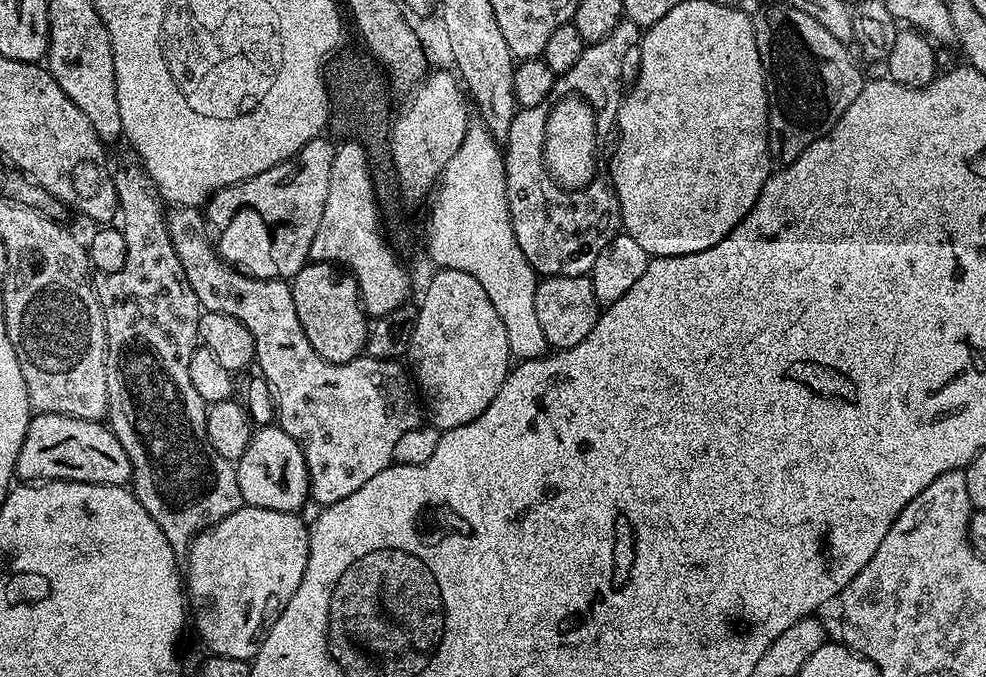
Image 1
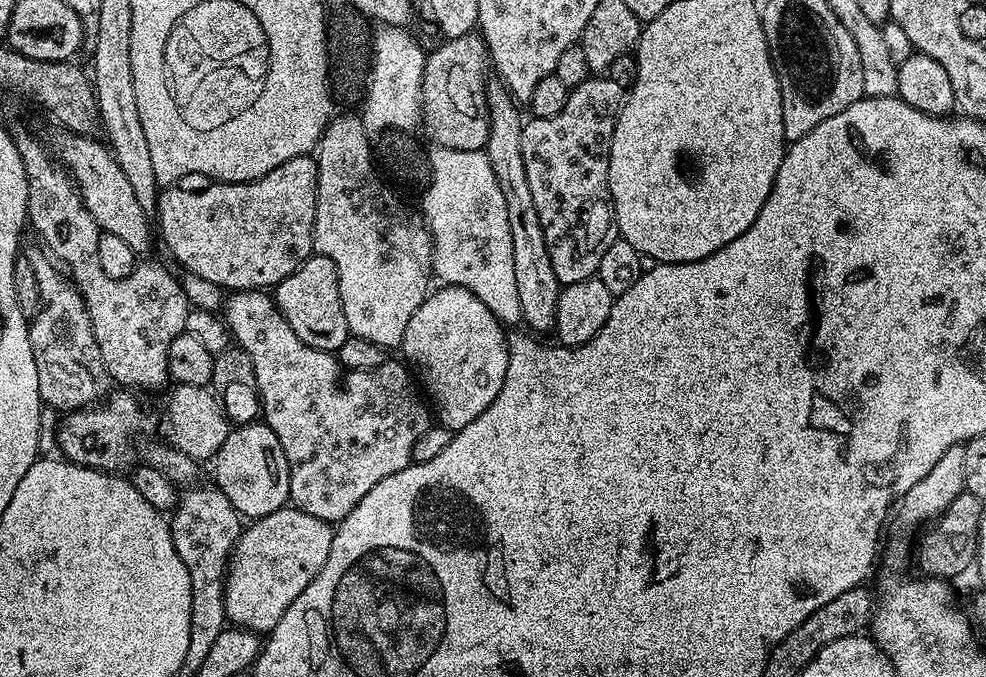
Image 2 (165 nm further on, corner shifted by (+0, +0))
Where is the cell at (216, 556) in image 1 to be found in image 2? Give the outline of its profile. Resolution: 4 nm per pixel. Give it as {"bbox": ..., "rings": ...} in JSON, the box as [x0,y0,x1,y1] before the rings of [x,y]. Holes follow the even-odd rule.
{"bbox":[224,506,333,634],"rings":[[[285,506],[274,510],[274,514],[253,519],[252,524],[241,531],[236,539],[236,546],[228,557],[228,570],[224,577],[224,605],[228,615],[227,623],[237,628],[247,628],[257,634],[271,633],[274,626],[286,614],[290,602],[314,582],[318,570],[326,566],[326,558],[332,545],[333,525],[322,518],[314,518],[314,514],[306,514],[302,510]]]}

